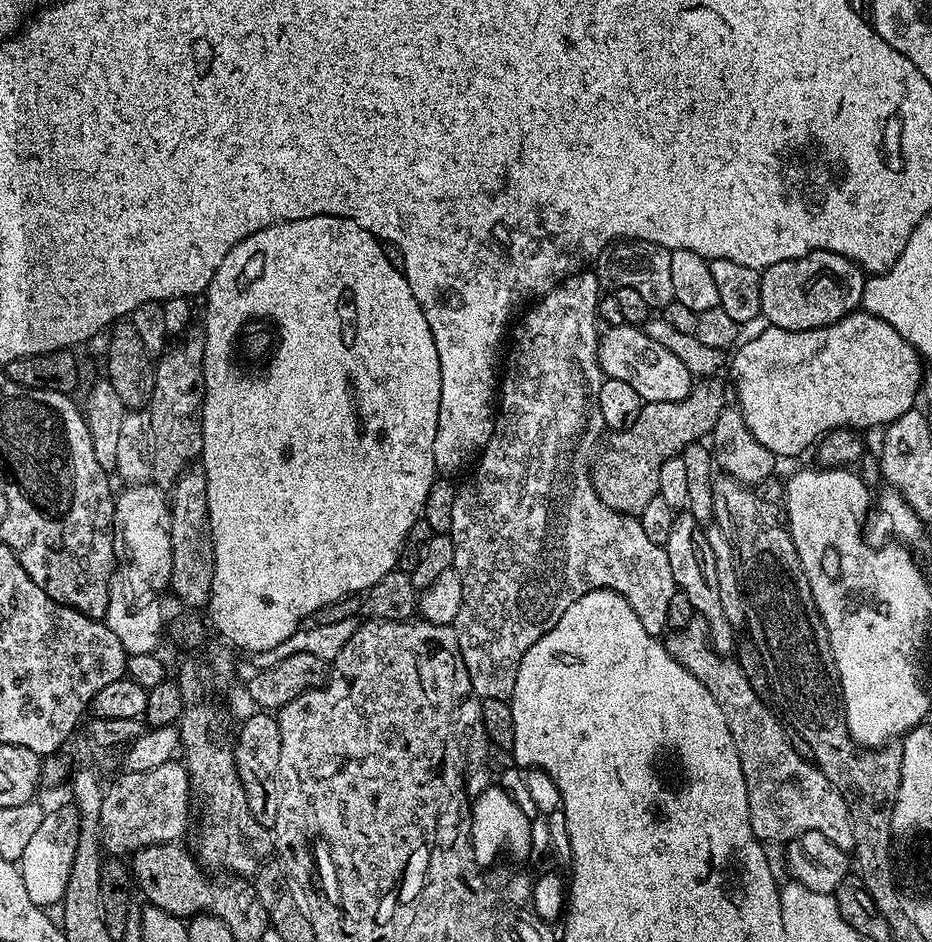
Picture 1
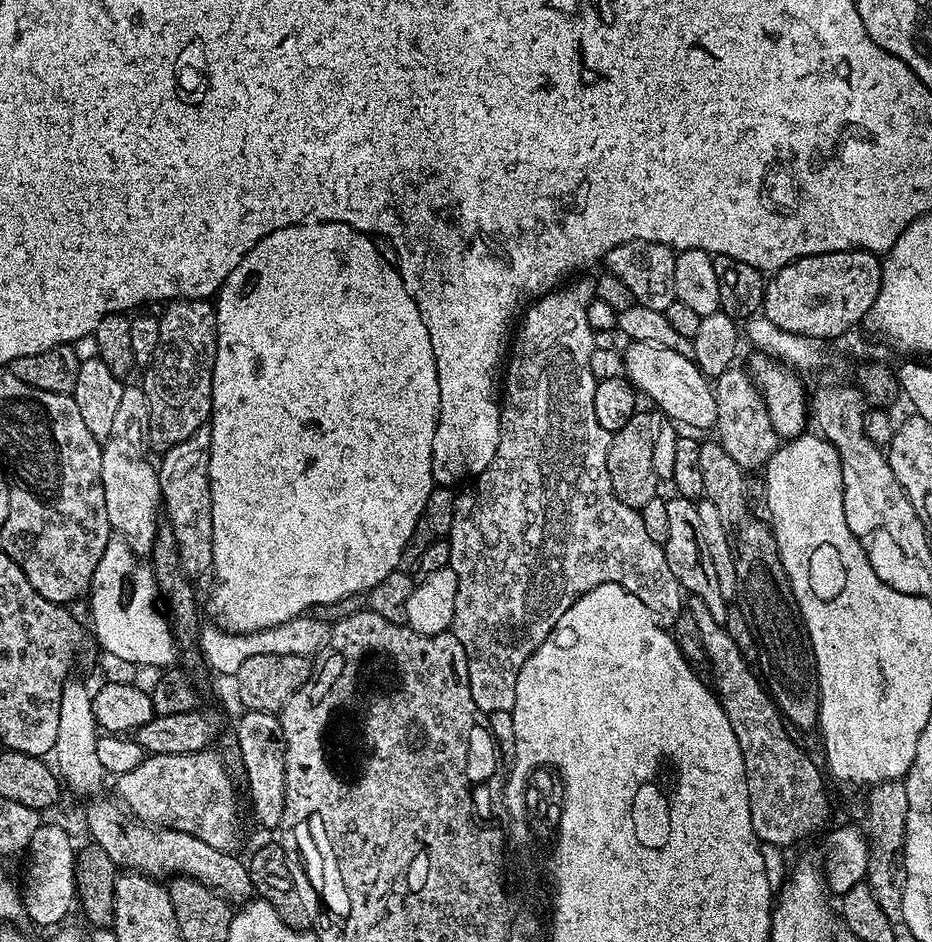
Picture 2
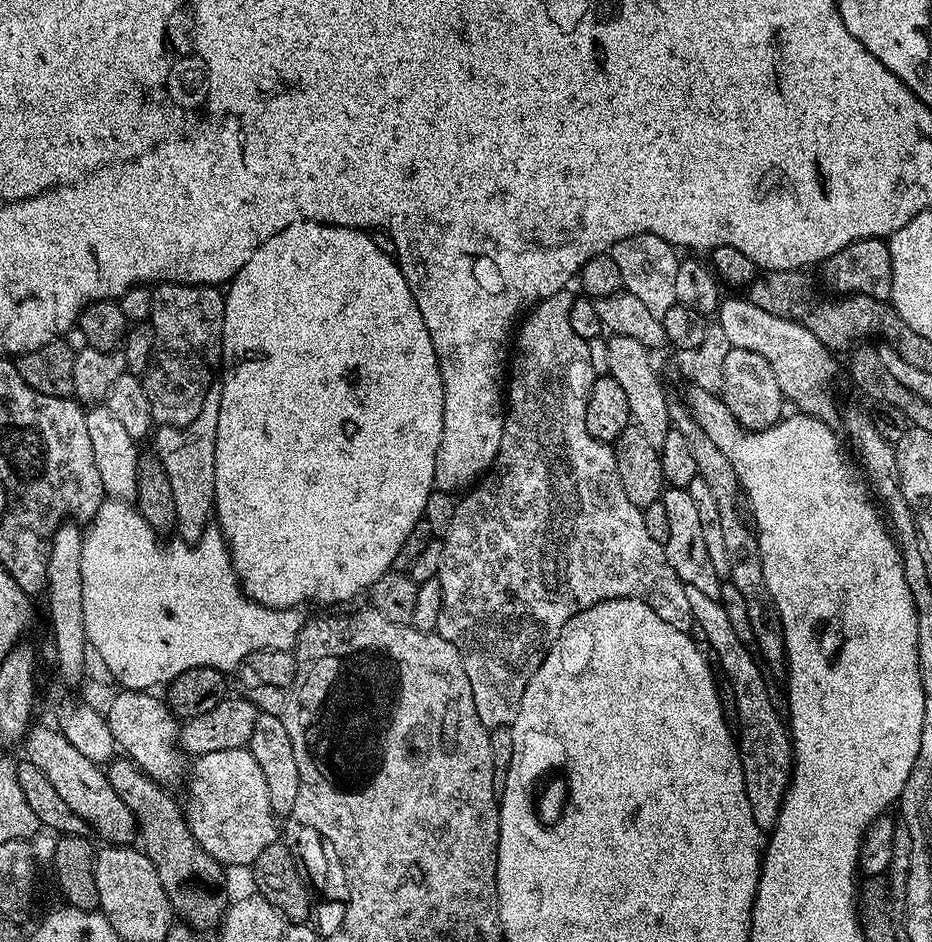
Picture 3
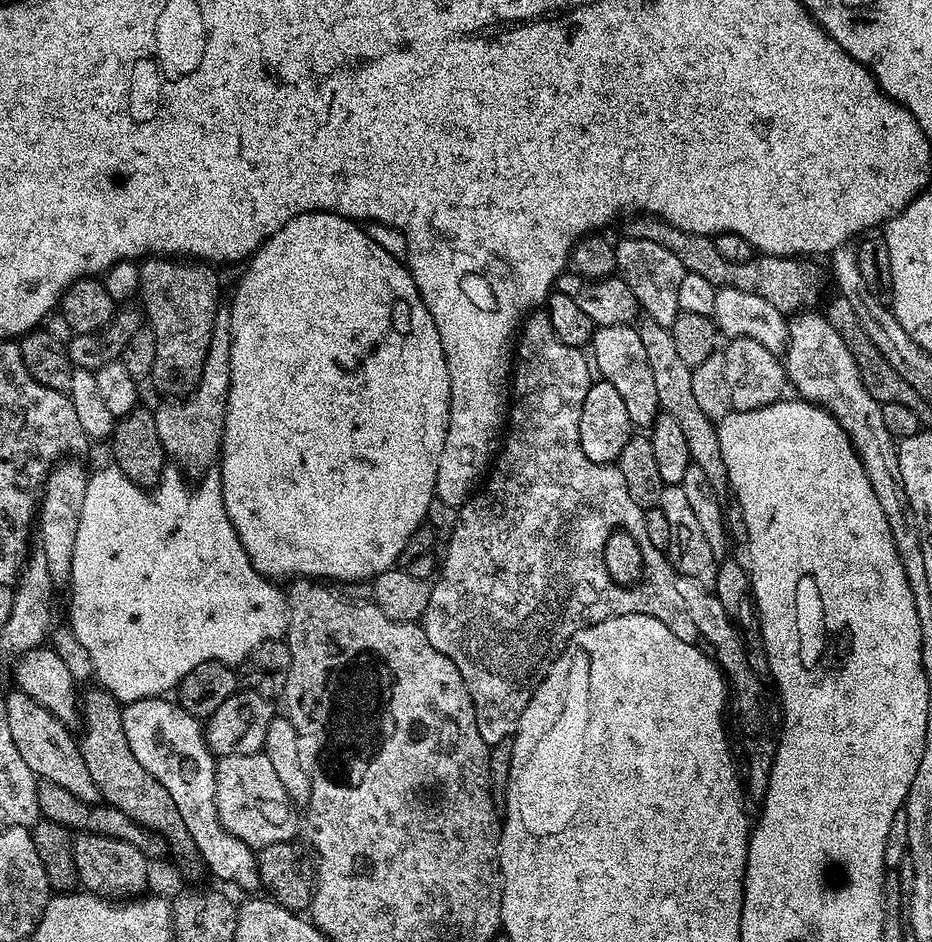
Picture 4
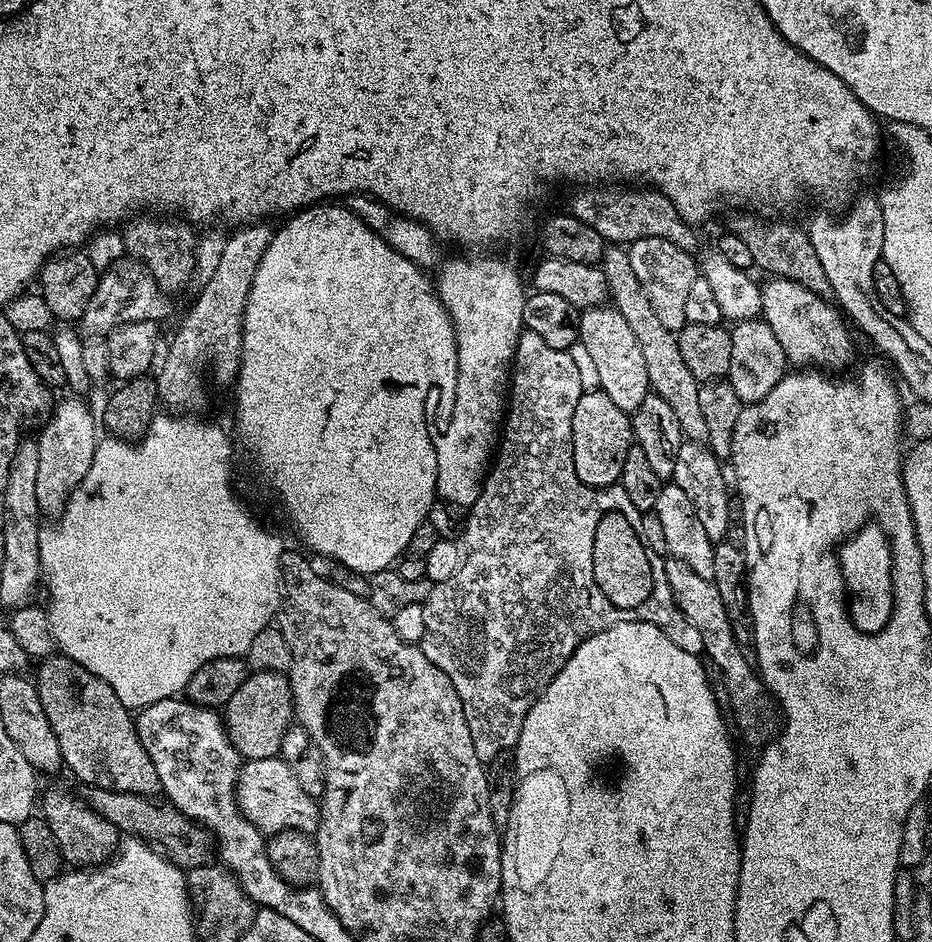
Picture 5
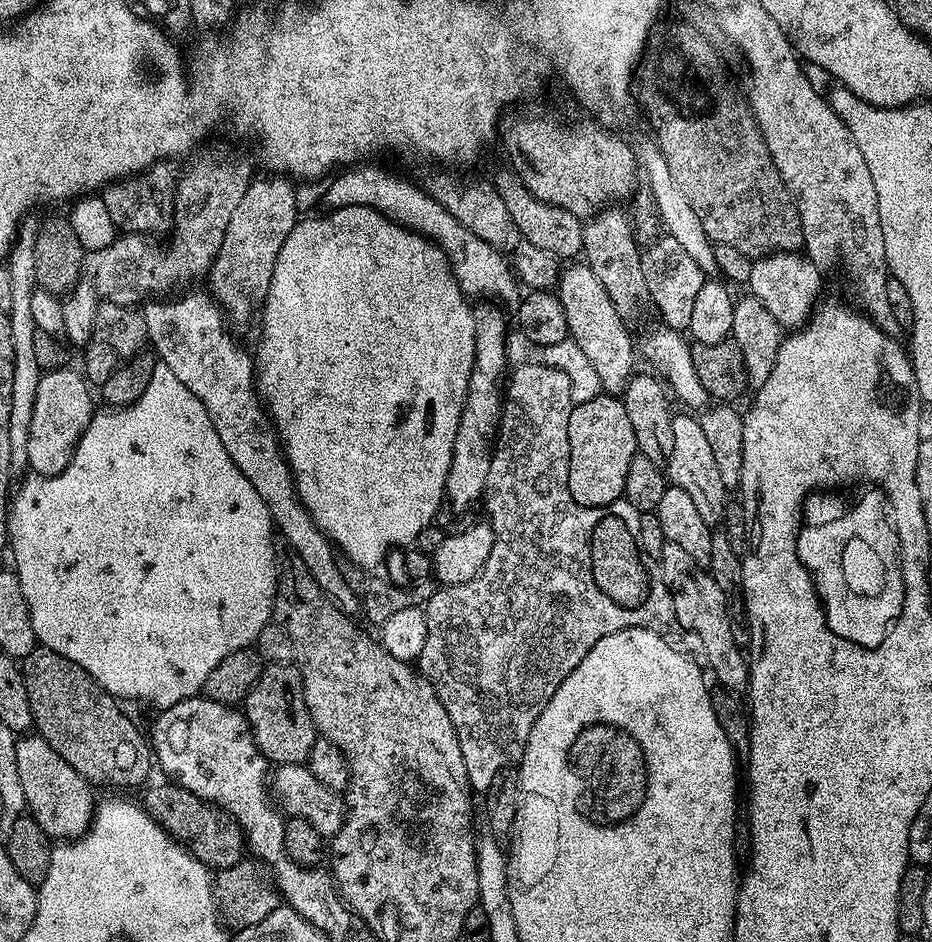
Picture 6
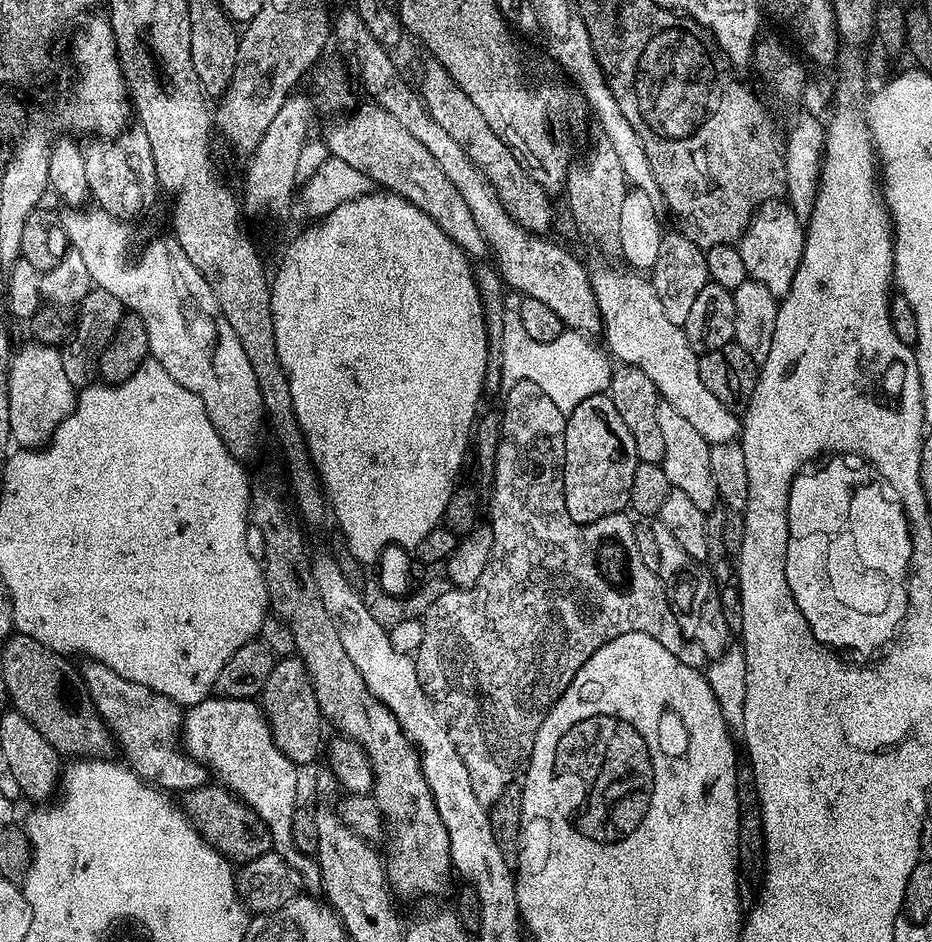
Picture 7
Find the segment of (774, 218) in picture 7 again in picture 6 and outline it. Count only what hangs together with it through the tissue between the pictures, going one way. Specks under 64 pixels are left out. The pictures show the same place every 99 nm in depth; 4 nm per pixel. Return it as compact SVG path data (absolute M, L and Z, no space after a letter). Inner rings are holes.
M769 252L753 259L746 288L759 298L770 314L774 314L781 329L795 330L808 323L808 317L821 299L819 271L816 261L800 252Z

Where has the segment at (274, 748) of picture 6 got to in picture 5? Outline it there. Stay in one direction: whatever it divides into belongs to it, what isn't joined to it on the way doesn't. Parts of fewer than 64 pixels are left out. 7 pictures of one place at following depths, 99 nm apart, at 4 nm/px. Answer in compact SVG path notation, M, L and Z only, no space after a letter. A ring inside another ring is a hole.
M252 672L222 710L228 741L244 760L279 756L282 740L294 724L292 687L282 672Z

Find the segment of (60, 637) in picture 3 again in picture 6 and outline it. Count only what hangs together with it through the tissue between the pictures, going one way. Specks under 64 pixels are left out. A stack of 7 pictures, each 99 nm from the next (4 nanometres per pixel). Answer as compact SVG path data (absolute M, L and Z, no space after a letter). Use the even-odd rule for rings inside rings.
M71 366L55 368L52 372L44 372L38 382L28 444L28 466L35 475L57 476L66 470L66 466L72 463L80 435L92 421L94 392L89 381L77 369L76 372Z

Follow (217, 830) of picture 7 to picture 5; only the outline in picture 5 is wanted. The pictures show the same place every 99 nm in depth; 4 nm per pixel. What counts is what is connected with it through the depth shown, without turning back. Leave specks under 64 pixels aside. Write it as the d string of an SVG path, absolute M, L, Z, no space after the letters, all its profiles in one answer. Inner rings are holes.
M91 786L81 787L78 795L95 812L102 814L102 818L109 820L125 837L149 844L155 852L171 860L179 868L200 868L213 859L214 841L211 832L163 799Z

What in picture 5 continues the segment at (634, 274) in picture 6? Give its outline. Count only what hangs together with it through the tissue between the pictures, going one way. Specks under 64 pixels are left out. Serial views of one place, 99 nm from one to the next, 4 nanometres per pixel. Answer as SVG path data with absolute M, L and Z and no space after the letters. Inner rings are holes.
M608 246L604 249L602 267L608 283L608 294L611 307L618 309L622 318L634 330L634 338L638 338L638 347L642 350L642 359L646 362L649 389L670 402L670 410L674 410L674 418L678 418L678 426L684 431L685 437L692 442L707 441L706 421L702 415L702 406L698 402L698 390L701 381L690 374L686 361L682 359L682 350L678 350L676 333L666 330L654 314L654 306L650 306L650 298L646 298L646 290L638 283L634 270L630 267L630 258L627 251L620 246Z

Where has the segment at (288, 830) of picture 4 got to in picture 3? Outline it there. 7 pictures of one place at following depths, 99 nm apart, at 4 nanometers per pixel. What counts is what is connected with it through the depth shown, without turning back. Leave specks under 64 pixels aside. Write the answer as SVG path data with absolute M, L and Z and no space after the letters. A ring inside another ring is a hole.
M247 747L235 748L234 750L217 750L215 754L202 754L195 757L193 764L196 764L192 768L192 800L196 803L196 820L194 816L194 823L192 824L194 838L202 846L202 850L206 850L206 854L210 854L219 864L225 866L231 866L231 864L250 866L258 858L258 854L262 854L262 850L266 850L266 846L277 843L278 840L278 817L275 810L270 806L270 794L266 791L266 777L262 774L254 754L250 754Z

